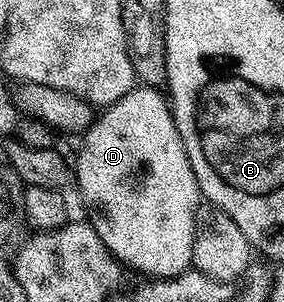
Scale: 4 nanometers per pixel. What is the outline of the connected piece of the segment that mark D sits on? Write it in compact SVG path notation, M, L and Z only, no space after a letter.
M134 86L132 91L128 91L122 99L104 108L94 118L92 125L89 126L88 131L84 132L82 139L85 140L81 143L81 152L77 155L77 163L75 159L75 187L81 190L81 199L85 202L86 209L89 210L88 222L93 224L95 233L99 233L103 245L107 245L109 252L126 268L134 267L135 270L142 271L145 277L176 279L177 276L190 270L193 261L191 245L193 244L193 234L195 233L195 217L203 196L197 187L195 173L191 169L191 161L187 157L187 149L183 149L183 141L179 137L179 129L173 120L173 113L166 96L156 87Z

